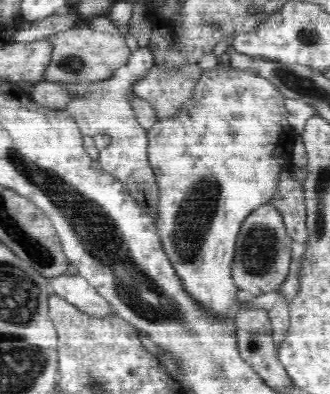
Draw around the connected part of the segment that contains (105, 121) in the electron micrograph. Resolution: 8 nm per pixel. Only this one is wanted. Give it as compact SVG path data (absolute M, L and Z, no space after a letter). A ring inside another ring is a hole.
M140 47L138 50L132 52L129 60L129 64L126 64L123 68L118 68L117 72L110 78L101 82L98 85L92 84L88 86L91 92L91 96L86 99L84 97L84 90L82 86L74 85L69 86L69 88L74 88L81 92L81 96L75 101L72 102L67 108L66 111L70 112L74 119L78 121L81 132L85 136L93 137L98 134L108 134L110 135L111 142L110 145L106 146L99 152L99 163L102 165L104 171L108 172L112 176L115 176L120 182L124 183L124 186L128 189L132 199L136 201L138 207L144 211L152 221L152 224L156 226L161 219L161 209L160 209L160 200L161 200L161 188L158 185L158 179L152 165L150 165L149 156L147 148L149 147L149 131L146 128L142 128L136 119L135 112L130 109L128 105L129 95L132 93L131 86L134 80L138 80L142 76L143 72L146 72L146 69L150 68L154 64L154 55L152 50L147 47Z

